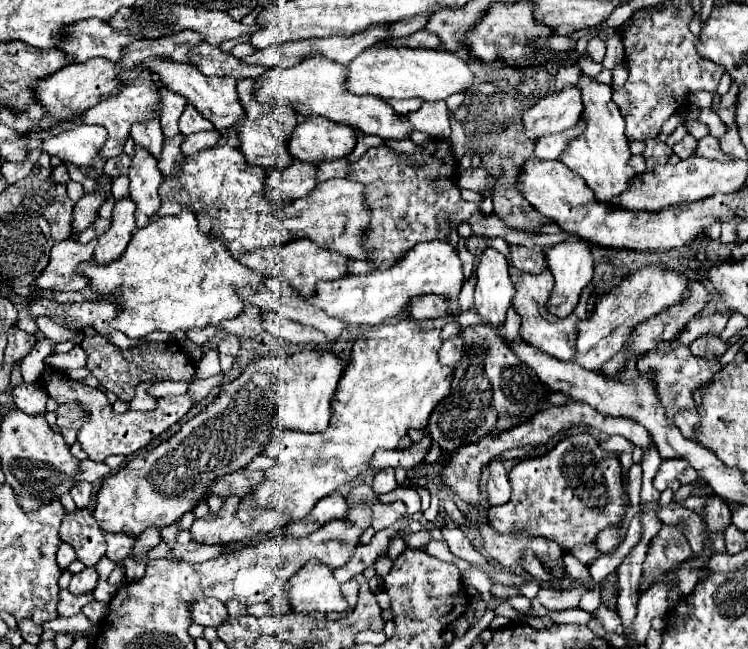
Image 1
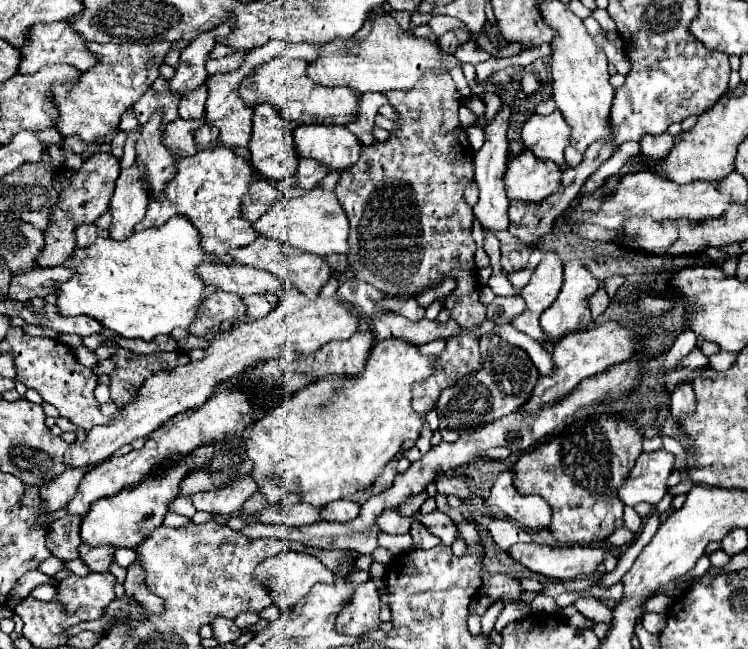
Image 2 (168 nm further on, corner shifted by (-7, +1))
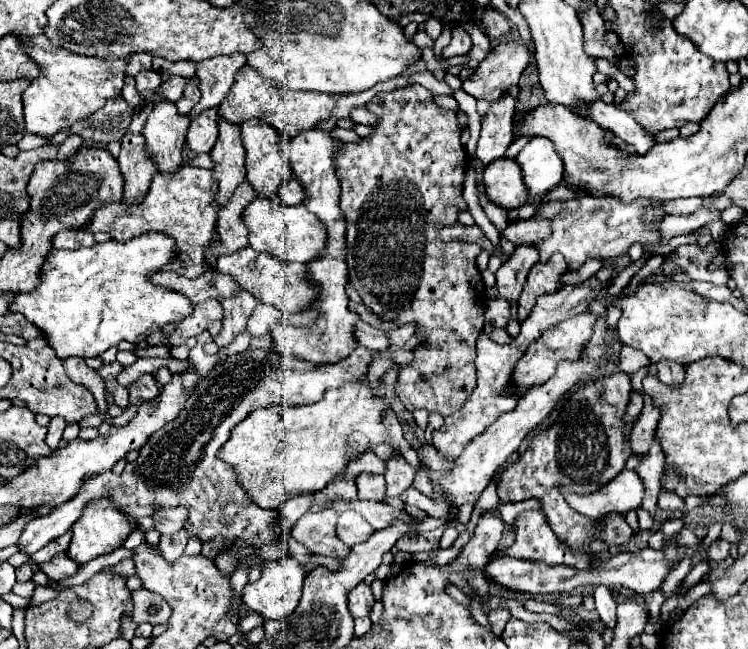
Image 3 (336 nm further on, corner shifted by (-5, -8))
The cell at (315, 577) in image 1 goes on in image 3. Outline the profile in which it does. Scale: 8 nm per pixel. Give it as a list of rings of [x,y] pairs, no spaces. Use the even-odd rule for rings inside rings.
[[[290,556],[266,562],[262,578],[242,588],[242,600],[264,618],[288,618],[298,606],[298,562]]]

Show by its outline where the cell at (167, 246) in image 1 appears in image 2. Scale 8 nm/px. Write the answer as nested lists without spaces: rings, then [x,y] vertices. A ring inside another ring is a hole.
[[[180,215],[170,217],[162,227],[136,231],[124,241],[100,237],[92,247],[76,247],[72,257],[66,261],[66,267],[74,269],[76,273],[64,283],[56,283],[56,309],[60,315],[88,315],[102,323],[104,329],[110,329],[126,339],[140,337],[150,341],[156,335],[166,335],[176,327],[188,329],[198,313],[200,303],[216,291],[216,287],[204,285],[194,271],[194,267],[200,263],[214,263],[214,257],[200,247],[196,227],[192,227],[192,223]]]

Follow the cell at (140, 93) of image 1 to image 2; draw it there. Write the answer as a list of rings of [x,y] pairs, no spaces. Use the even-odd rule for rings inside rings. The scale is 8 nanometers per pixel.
[[[156,41],[148,45],[146,43],[106,43],[106,45],[88,43],[88,51],[100,55],[100,59],[96,59],[96,65],[84,71],[76,81],[50,87],[52,103],[58,107],[56,129],[64,137],[80,135],[82,141],[96,145],[94,139],[110,133],[110,129],[120,123],[124,109],[134,105],[140,99],[142,91],[154,83],[154,79],[158,77],[158,67],[162,65],[162,59],[168,53],[168,49],[170,49],[168,41]]]

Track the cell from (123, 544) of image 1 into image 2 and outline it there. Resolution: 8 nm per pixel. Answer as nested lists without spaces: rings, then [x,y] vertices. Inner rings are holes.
[[[80,545],[80,561],[90,569],[90,571],[108,571],[110,563],[114,561],[114,551],[116,547],[88,547]]]

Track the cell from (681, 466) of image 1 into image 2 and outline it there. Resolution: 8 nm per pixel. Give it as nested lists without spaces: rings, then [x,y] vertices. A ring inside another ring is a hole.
[[[654,451],[654,453],[640,453],[624,487],[620,487],[618,497],[626,505],[634,507],[642,501],[656,505],[664,493],[668,491],[666,479],[674,469],[674,457],[668,451]]]

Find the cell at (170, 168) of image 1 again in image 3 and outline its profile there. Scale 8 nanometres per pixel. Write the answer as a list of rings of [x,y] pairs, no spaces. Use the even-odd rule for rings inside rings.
[[[244,54],[216,56],[210,60],[202,60],[198,64],[198,72],[196,72],[196,76],[200,80],[202,98],[192,108],[188,118],[194,120],[196,116],[200,116],[200,112],[204,112],[208,108],[218,108],[222,104],[222,100],[226,98],[226,94],[230,92],[230,86],[234,84],[238,70],[244,66],[246,66]]]

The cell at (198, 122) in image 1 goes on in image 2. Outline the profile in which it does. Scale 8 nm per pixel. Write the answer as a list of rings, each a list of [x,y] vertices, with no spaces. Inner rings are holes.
[[[200,85],[196,91],[188,91],[184,99],[180,99],[178,113],[182,119],[200,119],[204,115],[204,103],[206,103],[208,91],[204,85]]]

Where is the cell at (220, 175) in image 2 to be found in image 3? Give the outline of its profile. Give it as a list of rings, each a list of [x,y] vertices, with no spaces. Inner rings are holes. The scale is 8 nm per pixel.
[[[182,166],[174,176],[156,174],[150,184],[150,192],[146,194],[144,202],[140,202],[138,206],[126,206],[118,202],[100,208],[86,230],[108,232],[114,240],[134,238],[144,232],[164,232],[176,240],[178,256],[184,260],[184,264],[174,262],[168,264],[164,270],[174,270],[174,272],[182,272],[182,276],[198,278],[212,270],[208,266],[206,254],[208,248],[218,240],[216,226],[218,226],[218,210],[222,208],[222,204],[216,204],[216,198],[218,198],[218,182],[214,180],[212,170]]]

